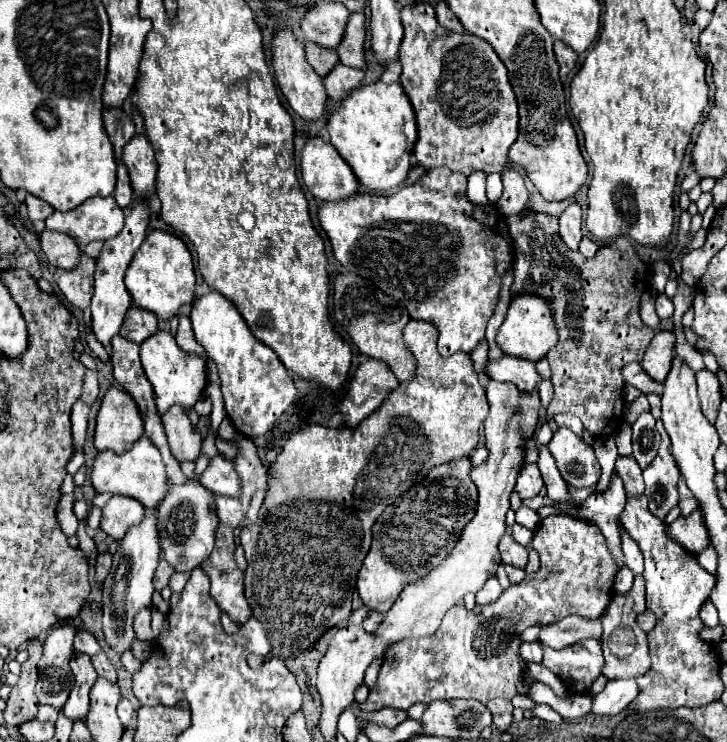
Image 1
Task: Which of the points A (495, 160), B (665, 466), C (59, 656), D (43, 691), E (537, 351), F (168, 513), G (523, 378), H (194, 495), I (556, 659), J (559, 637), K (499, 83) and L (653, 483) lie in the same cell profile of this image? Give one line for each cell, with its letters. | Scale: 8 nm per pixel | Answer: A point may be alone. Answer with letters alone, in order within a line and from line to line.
A K
B L
C D
E
F H
G
I
J

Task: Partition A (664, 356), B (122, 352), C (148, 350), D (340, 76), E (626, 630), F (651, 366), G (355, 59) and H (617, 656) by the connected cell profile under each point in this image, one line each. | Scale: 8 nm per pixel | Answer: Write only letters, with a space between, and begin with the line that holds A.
A F
B
C
D
E H
G

